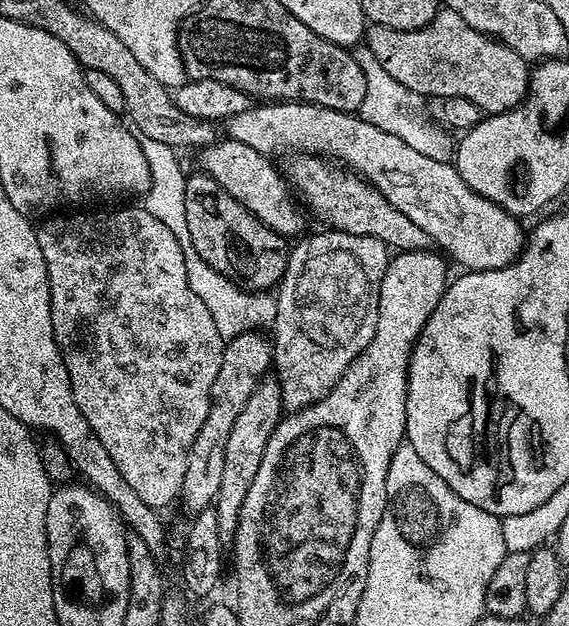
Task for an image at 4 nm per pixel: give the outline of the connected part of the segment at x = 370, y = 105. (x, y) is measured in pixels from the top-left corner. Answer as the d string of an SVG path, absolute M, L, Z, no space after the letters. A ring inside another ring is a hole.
M354 45L351 52L355 63L359 63L359 68L367 79L367 95L363 95L359 116L367 123L379 127L379 131L387 131L387 135L396 135L397 138L403 139L407 147L419 151L419 155L427 155L427 159L452 162L455 157L455 141L454 138L449 138L450 130L445 127L440 129L439 126L416 117L417 108L423 104L421 94L403 87L399 79L391 79L391 74L380 65L379 59L375 59L369 45Z

